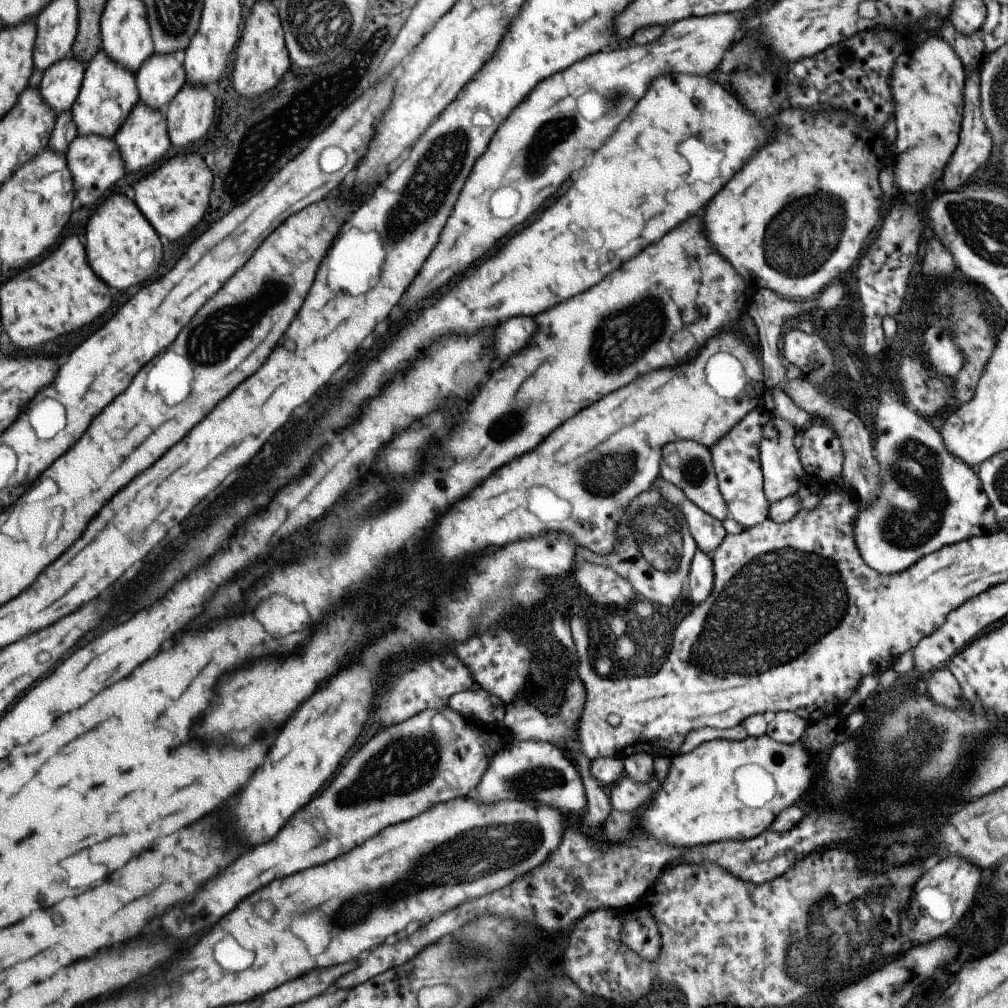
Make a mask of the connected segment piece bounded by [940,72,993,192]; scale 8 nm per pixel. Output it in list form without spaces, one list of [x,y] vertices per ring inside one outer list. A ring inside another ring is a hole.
[[[977,72],[966,74],[965,84],[963,85],[963,116],[961,117],[961,130],[956,149],[951,154],[947,166],[943,169],[942,177],[940,178],[947,192],[955,192],[957,187],[963,185],[967,178],[979,170],[979,166],[987,161],[993,143],[988,131],[983,124],[980,112],[980,90],[979,77]]]

